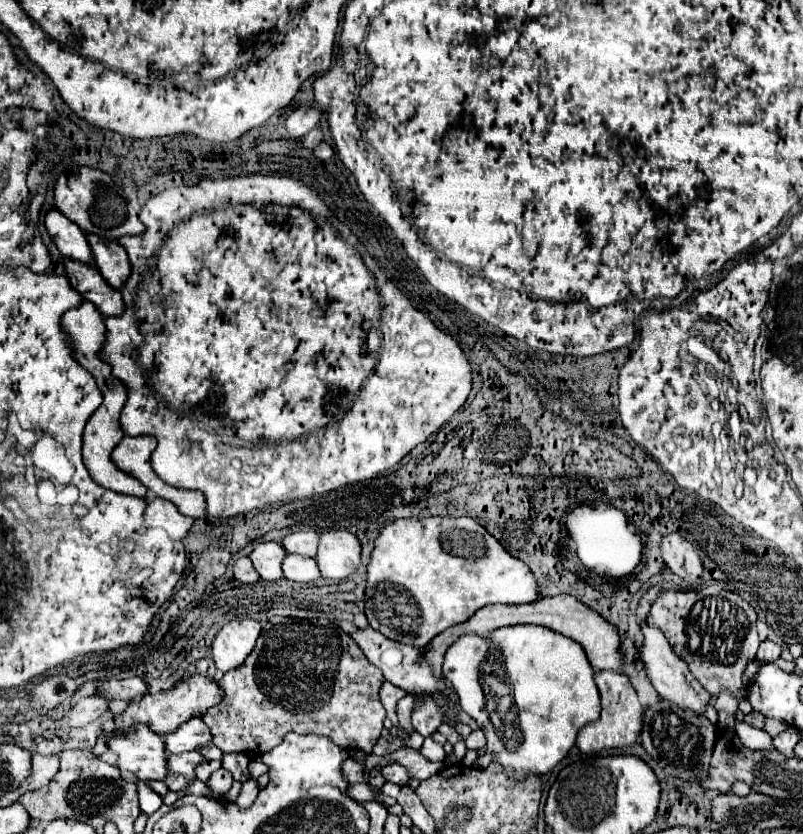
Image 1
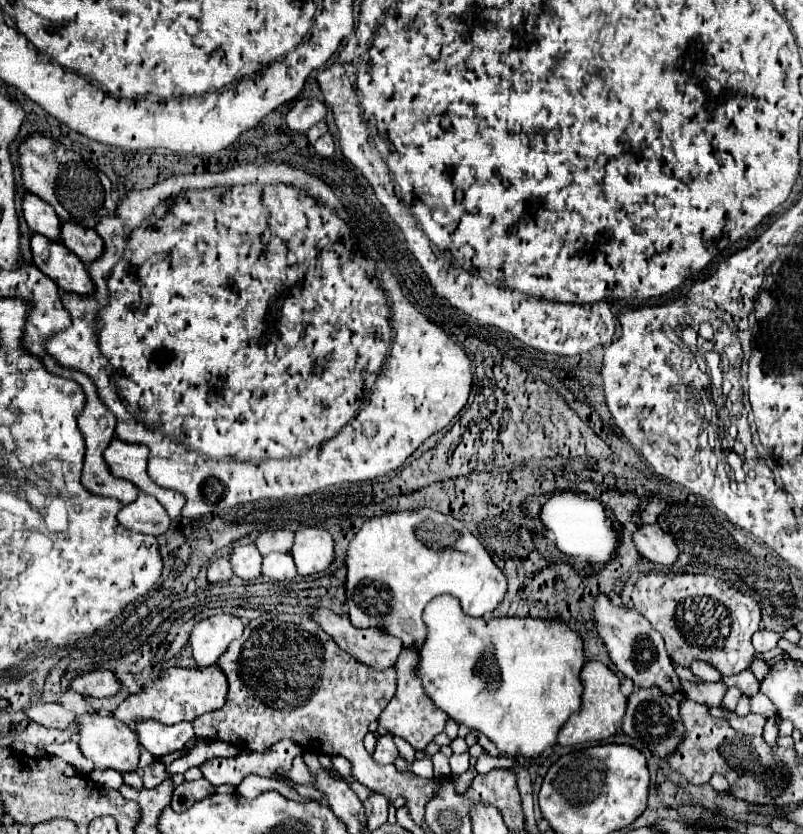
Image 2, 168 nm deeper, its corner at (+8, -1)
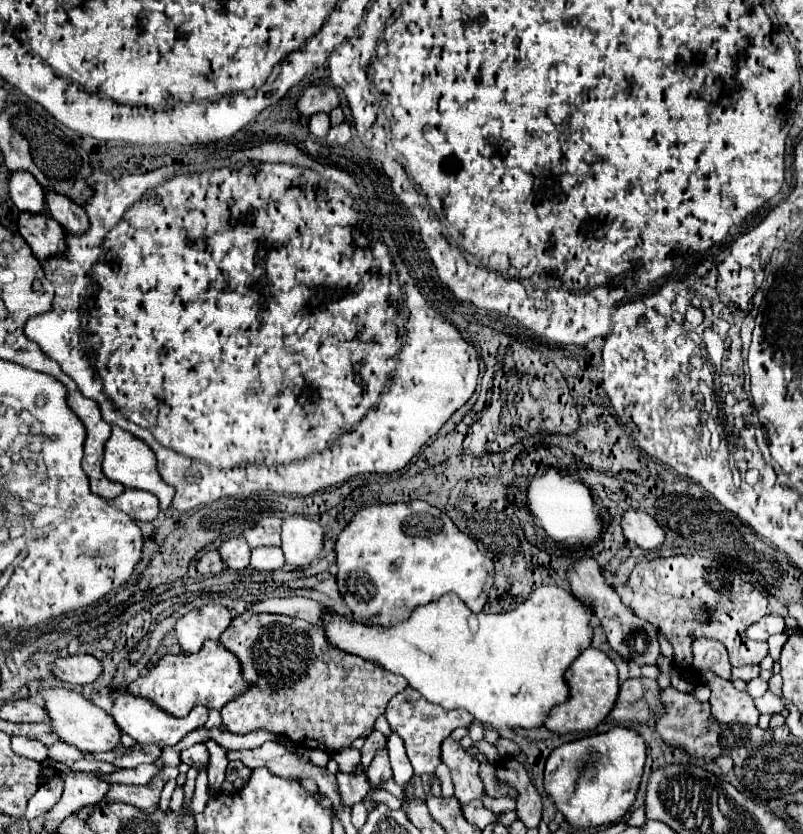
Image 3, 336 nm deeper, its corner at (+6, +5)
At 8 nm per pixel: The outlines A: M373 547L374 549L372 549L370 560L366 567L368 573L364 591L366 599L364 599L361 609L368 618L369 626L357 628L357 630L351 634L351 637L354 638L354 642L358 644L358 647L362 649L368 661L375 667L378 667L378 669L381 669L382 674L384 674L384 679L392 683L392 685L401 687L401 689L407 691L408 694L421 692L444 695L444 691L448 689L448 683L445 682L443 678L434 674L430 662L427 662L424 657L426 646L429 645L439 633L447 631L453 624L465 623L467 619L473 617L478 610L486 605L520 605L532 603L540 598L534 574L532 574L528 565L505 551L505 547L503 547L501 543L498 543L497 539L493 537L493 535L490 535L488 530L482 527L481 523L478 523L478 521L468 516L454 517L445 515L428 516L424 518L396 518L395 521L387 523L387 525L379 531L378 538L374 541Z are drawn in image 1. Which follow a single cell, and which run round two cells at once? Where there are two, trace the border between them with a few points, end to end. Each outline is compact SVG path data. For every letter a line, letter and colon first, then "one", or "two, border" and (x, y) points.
A: two, border (369, 626), (382, 632), (389, 638), (418, 648), (424, 648)

